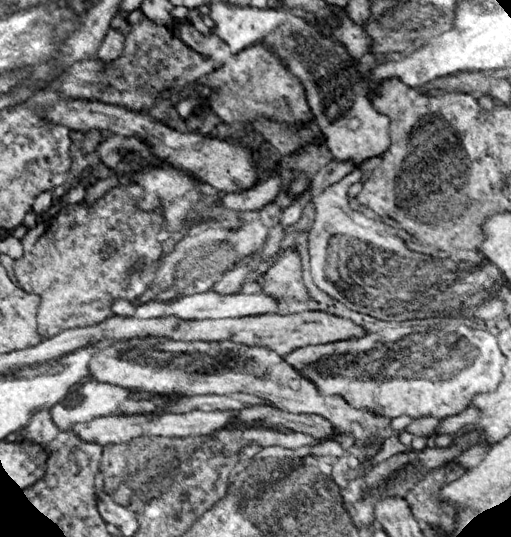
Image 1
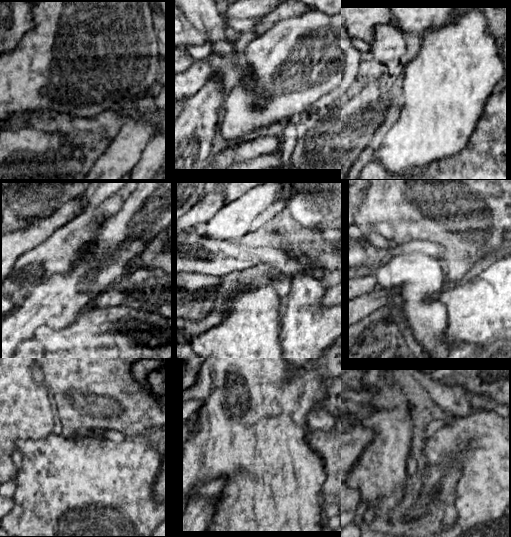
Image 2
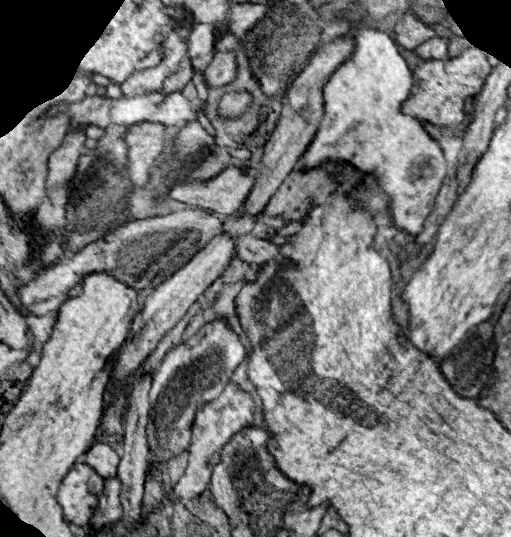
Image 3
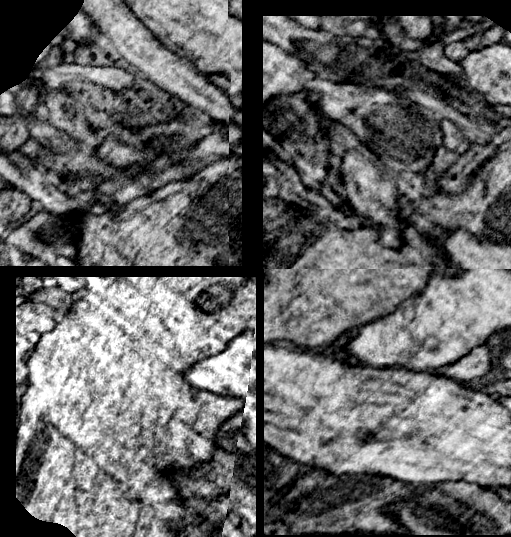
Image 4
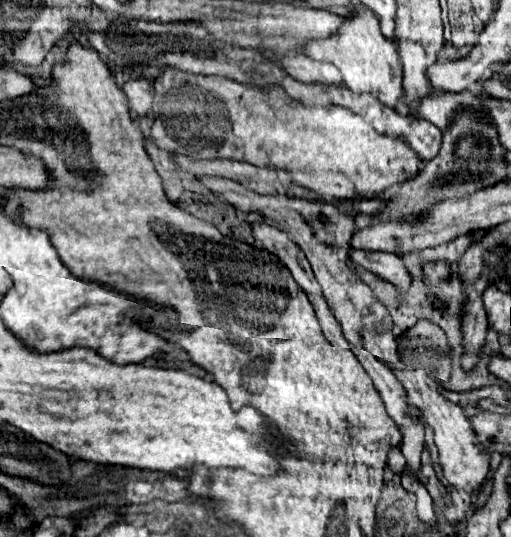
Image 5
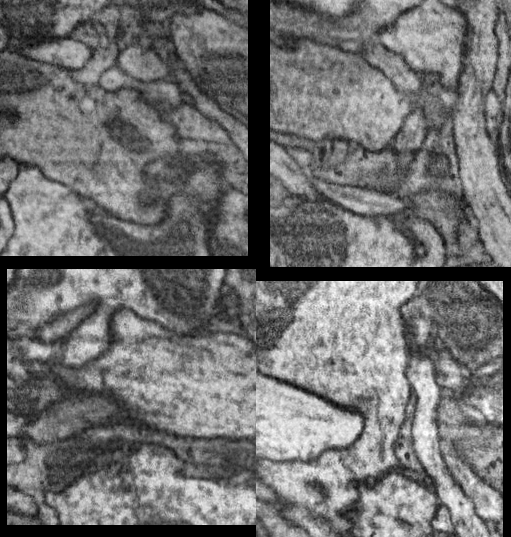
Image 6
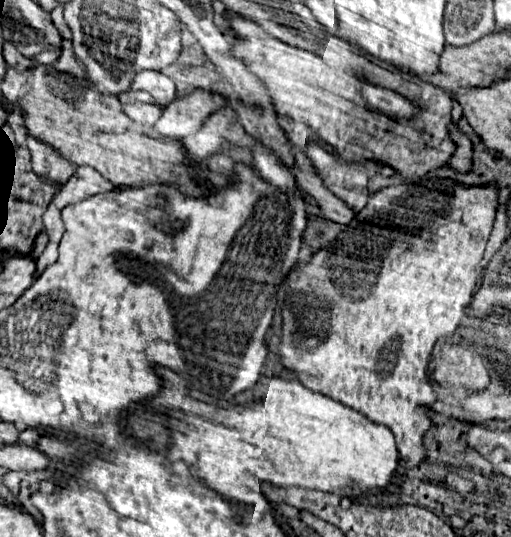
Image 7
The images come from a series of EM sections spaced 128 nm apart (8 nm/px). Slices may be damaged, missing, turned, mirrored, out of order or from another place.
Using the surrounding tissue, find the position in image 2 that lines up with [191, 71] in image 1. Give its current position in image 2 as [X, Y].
[337, 436]

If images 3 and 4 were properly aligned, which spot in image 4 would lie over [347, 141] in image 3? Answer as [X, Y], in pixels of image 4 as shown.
[445, 276]

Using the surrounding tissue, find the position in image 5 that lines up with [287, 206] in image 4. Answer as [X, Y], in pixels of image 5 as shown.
[242, 250]

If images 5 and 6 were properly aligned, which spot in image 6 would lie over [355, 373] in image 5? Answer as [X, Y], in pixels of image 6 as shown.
[369, 333]

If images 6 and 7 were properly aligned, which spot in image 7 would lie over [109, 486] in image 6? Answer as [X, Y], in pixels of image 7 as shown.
[107, 514]

